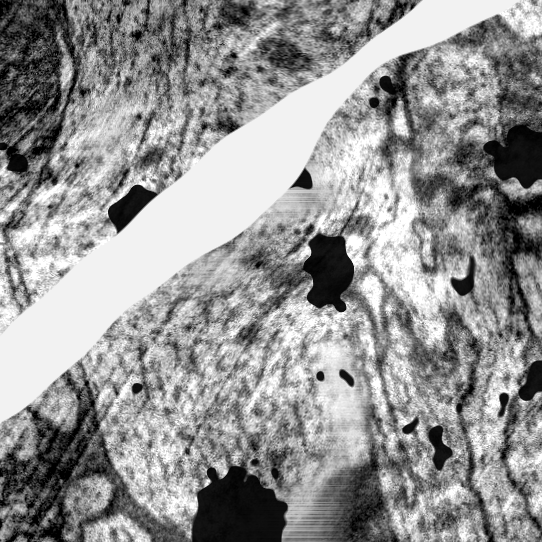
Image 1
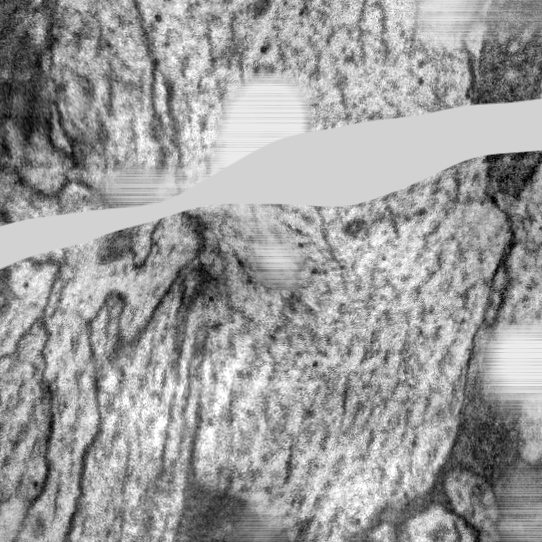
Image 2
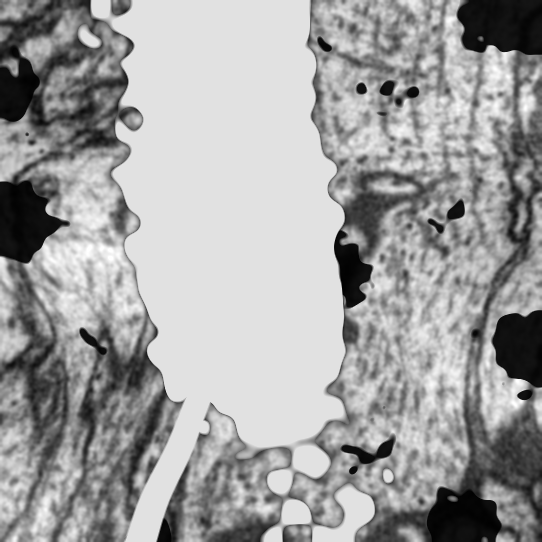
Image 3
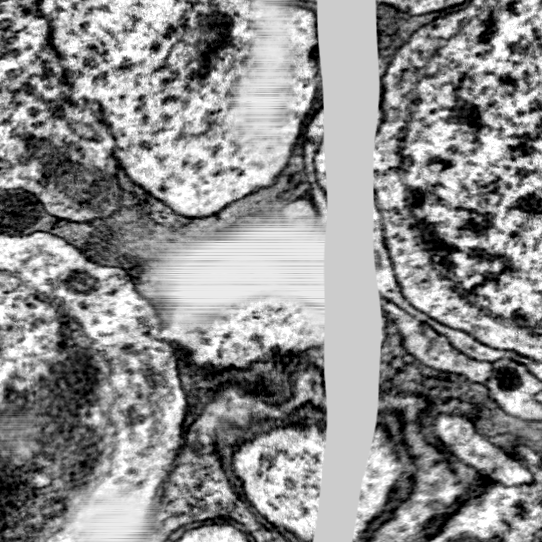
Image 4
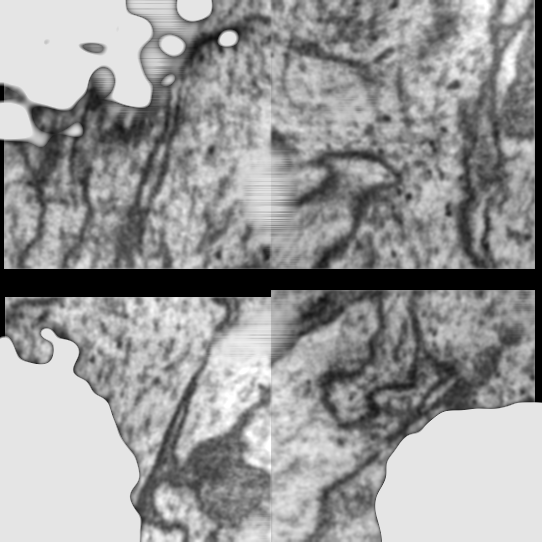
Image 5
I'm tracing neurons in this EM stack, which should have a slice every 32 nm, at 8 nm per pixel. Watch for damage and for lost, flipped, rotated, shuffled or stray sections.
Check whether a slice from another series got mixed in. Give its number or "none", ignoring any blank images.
4

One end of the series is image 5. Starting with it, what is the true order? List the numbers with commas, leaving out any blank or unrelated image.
5, 3, 1, 2

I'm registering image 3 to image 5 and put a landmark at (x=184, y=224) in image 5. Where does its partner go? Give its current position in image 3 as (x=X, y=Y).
(x=187, y=490)

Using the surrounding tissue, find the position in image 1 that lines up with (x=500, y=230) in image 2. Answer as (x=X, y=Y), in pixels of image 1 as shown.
(x=20, y=217)

